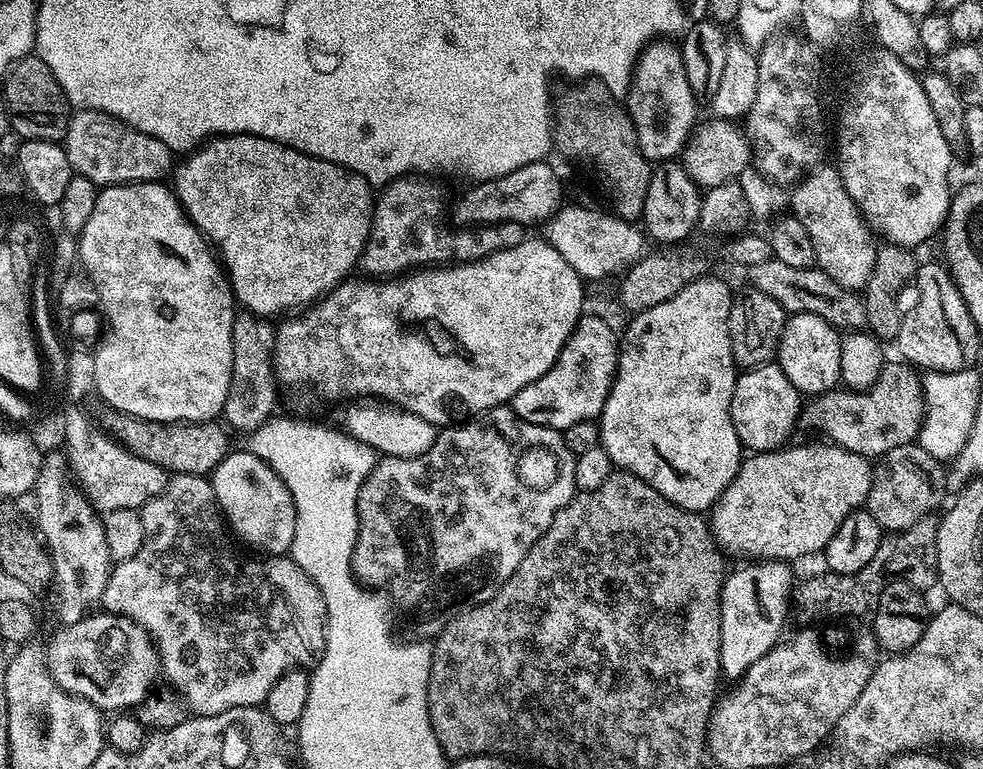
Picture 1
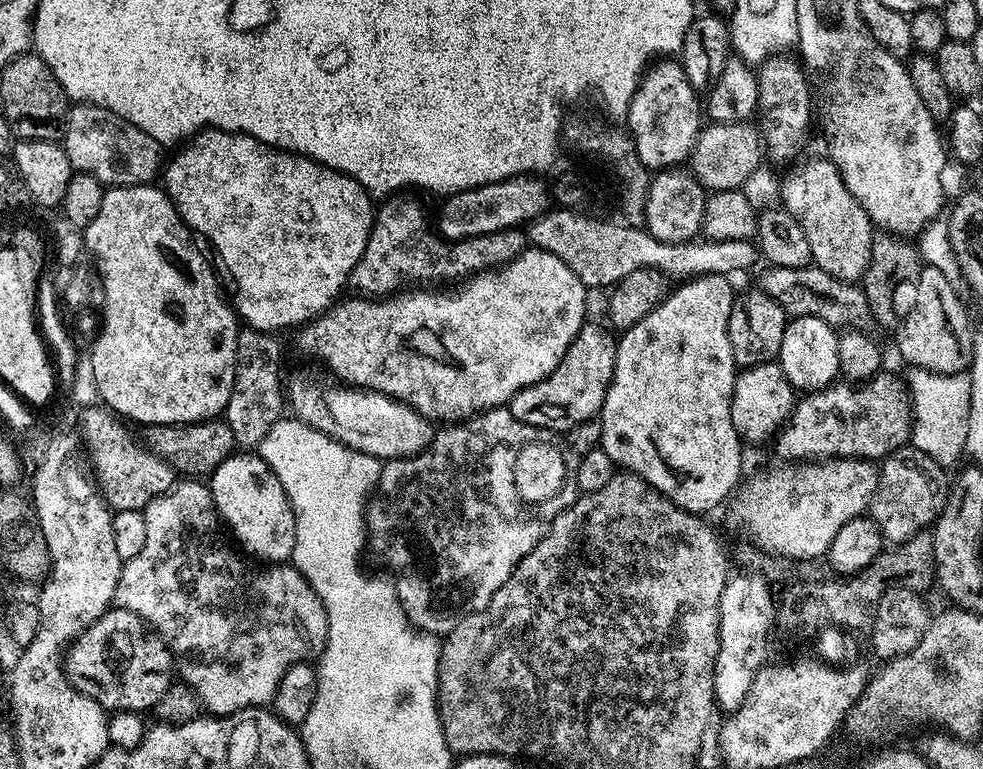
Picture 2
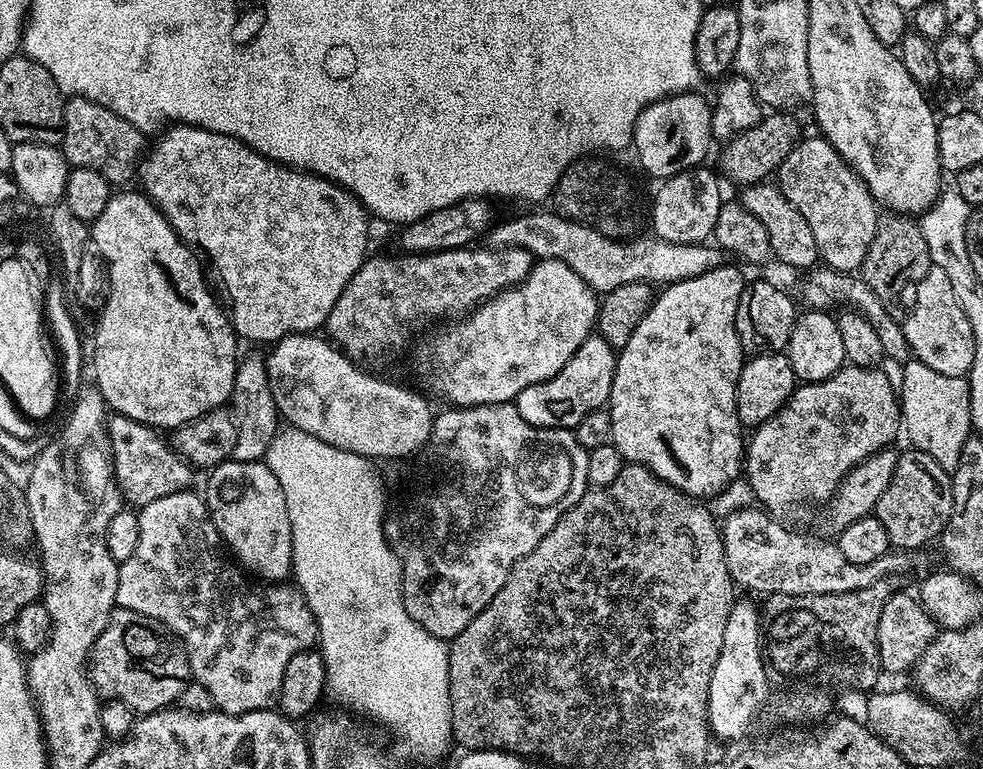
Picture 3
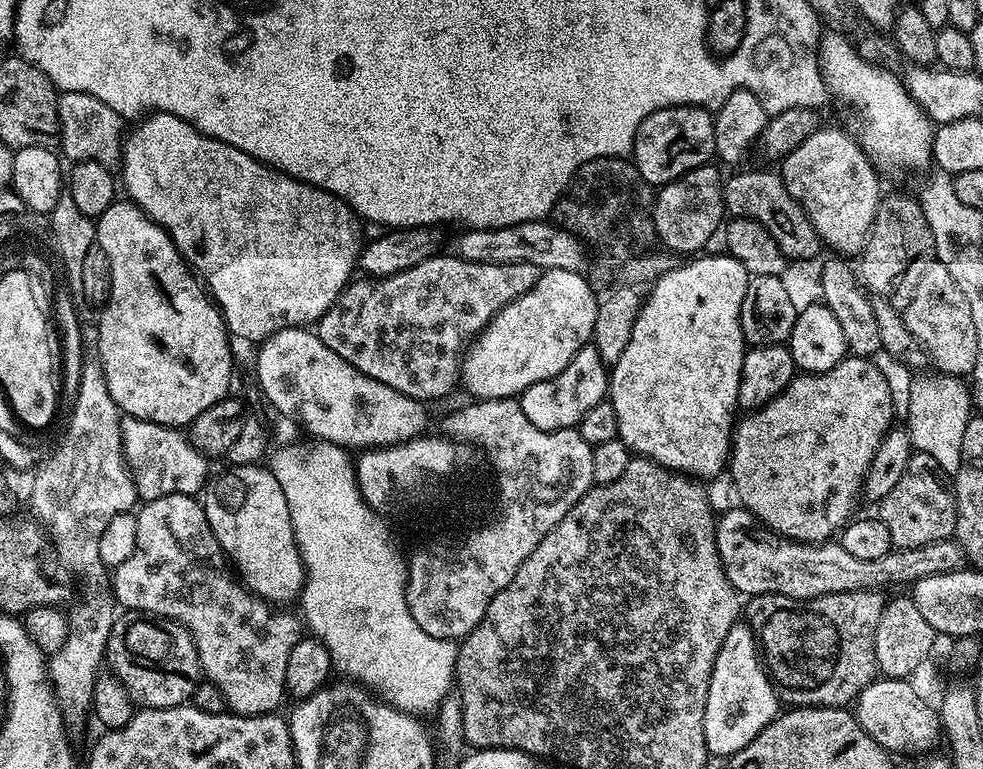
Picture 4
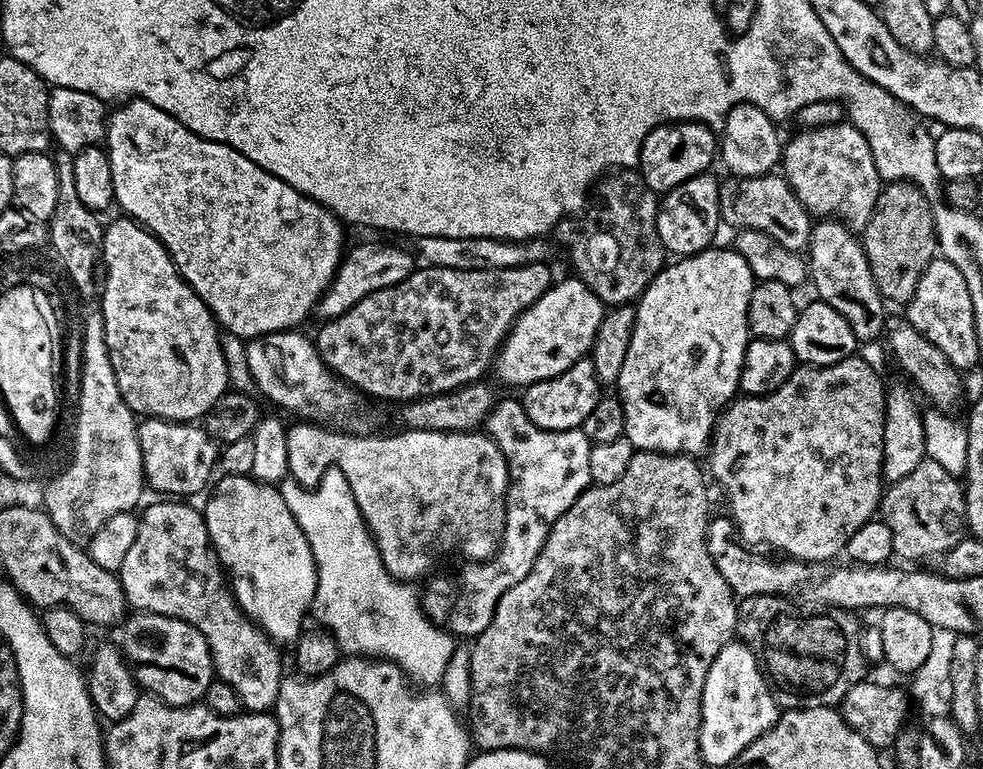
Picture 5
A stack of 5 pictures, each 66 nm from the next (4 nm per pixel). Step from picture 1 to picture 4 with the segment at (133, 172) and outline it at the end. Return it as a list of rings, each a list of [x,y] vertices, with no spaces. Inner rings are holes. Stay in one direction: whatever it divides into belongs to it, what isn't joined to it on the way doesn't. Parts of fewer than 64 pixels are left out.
[[[60,92],[58,118],[60,119],[59,147],[64,147],[63,155],[69,156],[69,161],[89,160],[102,162],[102,166],[115,169],[120,163],[126,139],[125,117],[118,115],[106,102],[98,102],[90,94],[81,92]]]

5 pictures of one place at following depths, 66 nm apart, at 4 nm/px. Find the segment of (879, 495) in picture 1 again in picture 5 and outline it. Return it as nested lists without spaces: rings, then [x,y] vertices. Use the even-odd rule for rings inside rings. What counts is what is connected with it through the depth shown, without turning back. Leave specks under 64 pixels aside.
[[[925,458],[898,482],[888,484],[882,497],[882,519],[894,534],[894,553],[904,560],[924,560],[948,552],[966,536],[964,485],[936,461]]]

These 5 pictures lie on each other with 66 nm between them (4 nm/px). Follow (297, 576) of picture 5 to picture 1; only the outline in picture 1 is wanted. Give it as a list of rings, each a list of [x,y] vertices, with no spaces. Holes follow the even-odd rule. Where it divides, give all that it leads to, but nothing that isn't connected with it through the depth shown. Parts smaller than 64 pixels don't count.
[[[232,450],[211,473],[210,479],[216,503],[233,533],[236,531],[246,543],[253,544],[256,547],[253,549],[268,554],[284,554],[291,549],[296,525],[292,492],[268,463],[247,450]]]

